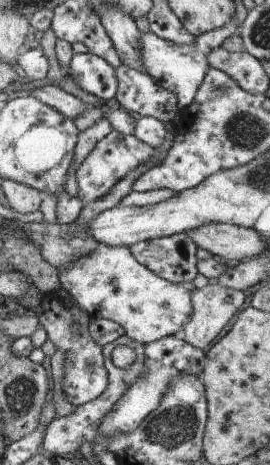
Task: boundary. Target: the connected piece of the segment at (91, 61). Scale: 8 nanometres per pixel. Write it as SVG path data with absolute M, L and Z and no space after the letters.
M91 52L74 54L69 69L78 87L91 95L107 101L115 97L118 88L115 68L102 57Z

